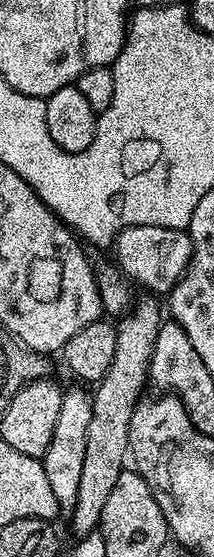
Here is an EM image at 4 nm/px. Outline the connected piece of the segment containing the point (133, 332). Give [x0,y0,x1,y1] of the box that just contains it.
[70,297,162,539]

